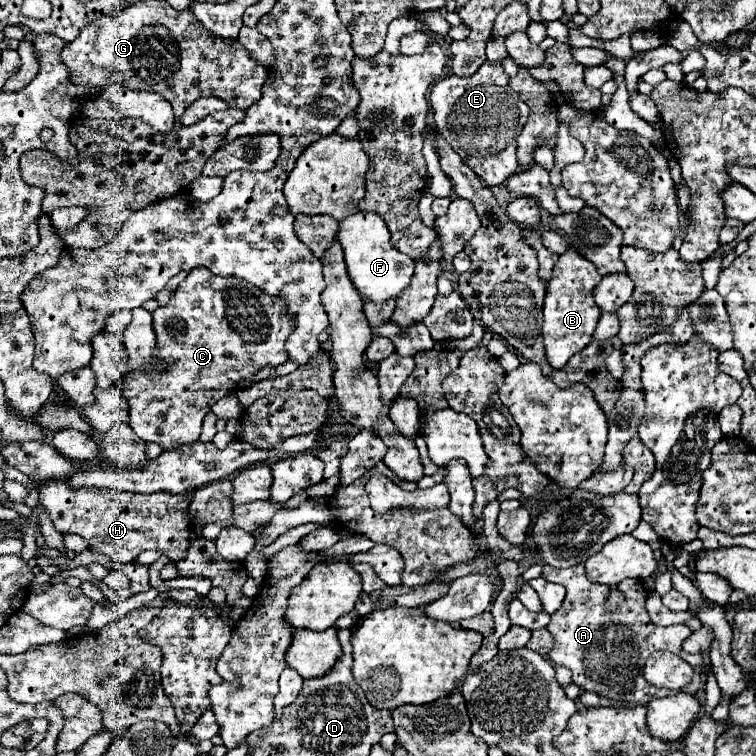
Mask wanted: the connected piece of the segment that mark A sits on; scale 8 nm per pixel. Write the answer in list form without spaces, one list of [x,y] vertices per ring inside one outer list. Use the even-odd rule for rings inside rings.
[[[543,566],[541,576],[549,582],[563,584],[567,588],[567,596],[563,606],[551,616],[551,622],[547,624],[547,630],[553,636],[553,648],[547,652],[549,660],[555,664],[563,664],[573,672],[573,682],[581,690],[591,690],[597,692],[599,696],[611,698],[611,700],[627,700],[631,706],[647,706],[653,698],[663,698],[671,696],[673,690],[661,690],[653,688],[645,678],[643,678],[643,666],[645,658],[649,658],[651,652],[655,650],[669,650],[683,660],[689,660],[689,664],[695,670],[695,676],[691,684],[683,688],[687,694],[697,694],[701,688],[701,666],[703,666],[703,656],[701,654],[687,654],[683,652],[681,644],[683,640],[691,634],[687,626],[655,626],[645,608],[645,600],[649,596],[649,590],[643,588],[641,580],[623,580],[617,584],[617,590],[623,592],[625,602],[617,610],[607,610],[605,600],[609,594],[609,586],[603,584],[593,584],[585,576],[583,566],[573,566],[573,568],[553,568],[553,566]]]

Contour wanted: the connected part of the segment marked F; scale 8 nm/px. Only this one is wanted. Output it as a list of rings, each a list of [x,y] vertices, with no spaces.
[[[355,212],[347,216],[343,222],[339,222],[337,240],[343,246],[349,278],[359,296],[373,302],[385,302],[387,298],[399,296],[399,292],[407,288],[415,262],[391,246],[389,230],[381,216],[375,212]]]

